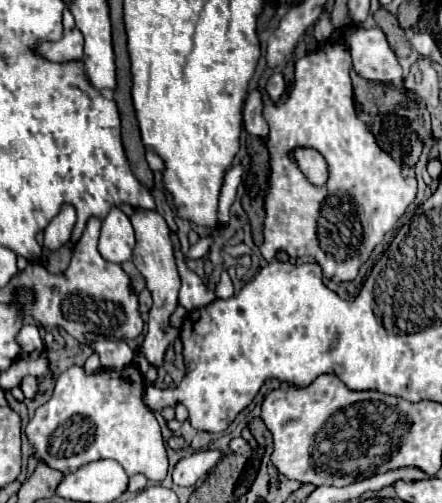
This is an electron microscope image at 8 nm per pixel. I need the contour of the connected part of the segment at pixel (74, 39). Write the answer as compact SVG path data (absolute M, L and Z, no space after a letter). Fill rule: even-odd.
M79 30L65 32L59 42L39 42L35 52L49 62L67 64L67 62L81 62L83 58L83 36Z

